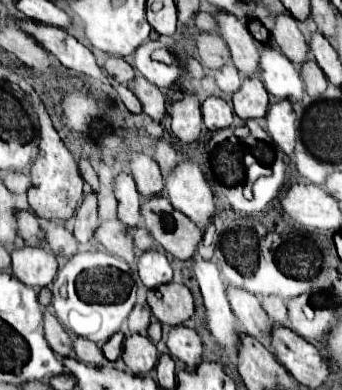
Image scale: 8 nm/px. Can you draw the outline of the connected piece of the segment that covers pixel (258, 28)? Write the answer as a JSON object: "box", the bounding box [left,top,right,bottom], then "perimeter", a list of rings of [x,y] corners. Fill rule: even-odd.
{"box":[248,20,270,42],"perimeter":[[[250,20],[250,24],[248,24],[248,30],[252,32],[252,36],[258,40],[258,42],[270,42],[270,32],[258,22],[258,20]]]}

